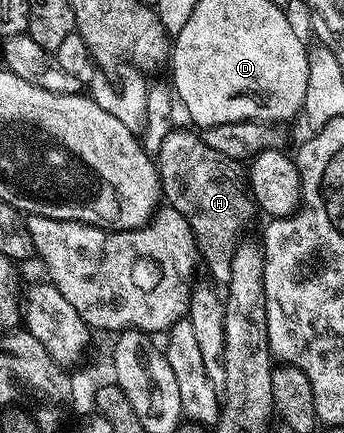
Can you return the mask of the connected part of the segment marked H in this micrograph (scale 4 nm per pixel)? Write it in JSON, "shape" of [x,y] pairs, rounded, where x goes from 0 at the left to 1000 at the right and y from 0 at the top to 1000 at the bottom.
{"shape":[[[494,300],[453,335],[459,420],[471,430],[480,469],[523,494],[535,494],[547,522],[564,536],[570,582],[584,607],[590,600],[602,624],[634,644],[634,656],[651,661],[669,640],[674,587],[703,540],[703,524],[715,517],[715,487],[733,480],[733,462],[721,450],[706,381],[674,365],[651,365],[651,356],[634,353],[631,346],[616,346],[616,337],[605,337],[605,328],[593,328],[573,303],[564,305]]]}

